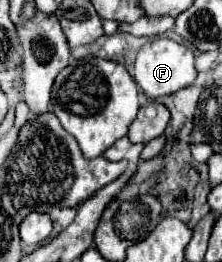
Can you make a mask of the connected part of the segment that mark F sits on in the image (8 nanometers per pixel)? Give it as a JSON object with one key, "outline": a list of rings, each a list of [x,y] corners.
{"outline":[[[154,38],[152,42],[146,42],[136,56],[134,80],[150,100],[174,94],[174,92],[190,86],[196,80],[194,54],[188,46],[178,44],[170,38]]]}

